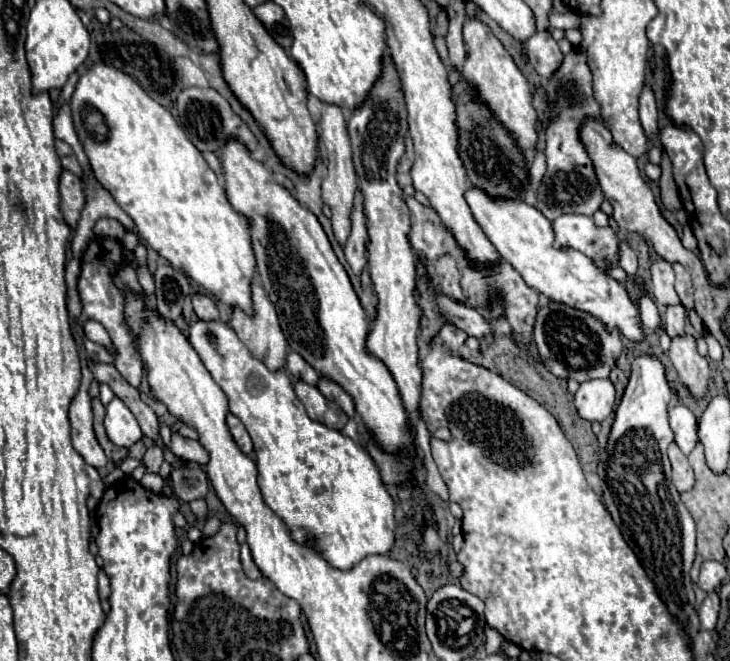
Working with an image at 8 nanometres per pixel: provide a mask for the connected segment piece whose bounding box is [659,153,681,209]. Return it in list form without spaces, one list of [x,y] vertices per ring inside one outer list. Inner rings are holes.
[[[663,153],[663,161],[661,161],[661,201],[663,201],[663,207],[665,209],[681,209],[681,199],[679,199],[679,193],[677,193],[677,187],[675,187],[675,181],[673,181],[673,175],[671,175],[671,161],[669,157]]]

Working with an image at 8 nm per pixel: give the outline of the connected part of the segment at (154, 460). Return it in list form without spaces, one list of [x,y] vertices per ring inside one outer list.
[[[157,443],[151,445],[151,447],[147,449],[147,453],[145,453],[143,463],[145,463],[147,471],[151,471],[151,473],[159,473],[159,467],[161,467],[161,463],[163,463],[163,449],[161,449]]]

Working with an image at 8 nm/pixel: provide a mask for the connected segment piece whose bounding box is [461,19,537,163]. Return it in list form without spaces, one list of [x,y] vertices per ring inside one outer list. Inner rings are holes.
[[[479,19],[465,21],[463,41],[467,49],[467,61],[463,65],[461,75],[465,75],[465,79],[469,79],[473,87],[477,87],[477,95],[481,95],[481,103],[489,103],[489,111],[493,111],[493,115],[497,115],[497,119],[505,123],[509,135],[517,139],[517,147],[525,151],[525,159],[533,163],[533,157],[537,153],[537,131],[535,131],[537,111],[531,105],[531,87],[525,75],[517,69],[509,51],[505,51],[503,43],[491,33],[491,29],[483,21]]]

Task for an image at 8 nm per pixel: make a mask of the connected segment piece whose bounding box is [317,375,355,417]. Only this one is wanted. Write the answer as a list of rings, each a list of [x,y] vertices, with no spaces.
[[[321,375],[317,387],[319,387],[319,391],[321,391],[327,399],[333,399],[333,401],[335,401],[349,417],[355,415],[355,403],[353,403],[353,397],[351,397],[339,383],[335,383],[335,381],[331,381],[331,379],[327,379],[327,377]]]

